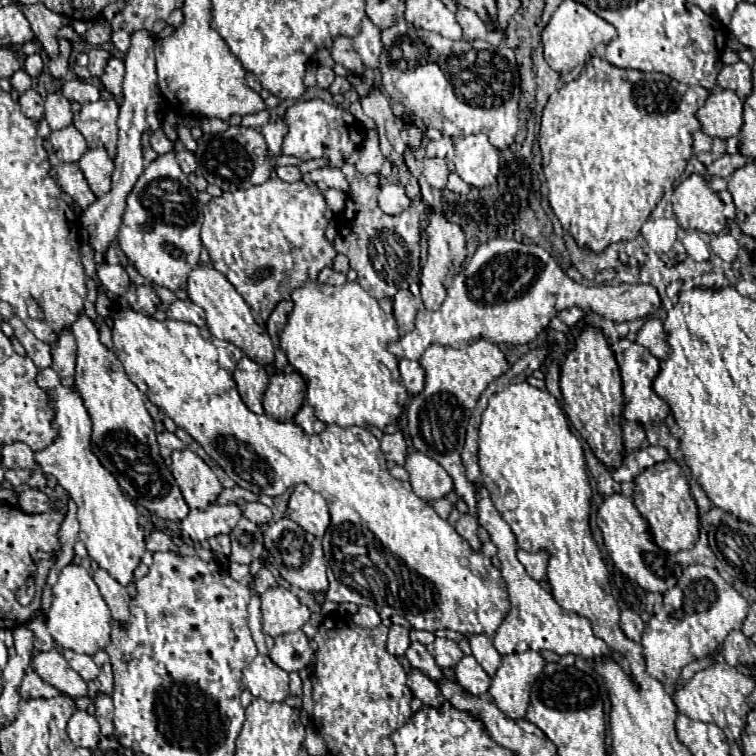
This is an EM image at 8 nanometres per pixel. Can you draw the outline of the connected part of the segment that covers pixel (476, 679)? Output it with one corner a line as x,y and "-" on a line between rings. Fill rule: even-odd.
472,655
462,657
460,663
454,667
454,673
456,673
456,681
458,681
466,691
470,691
472,695
484,697
484,695
488,693
490,677
488,677
488,673
476,663
476,659
474,659

